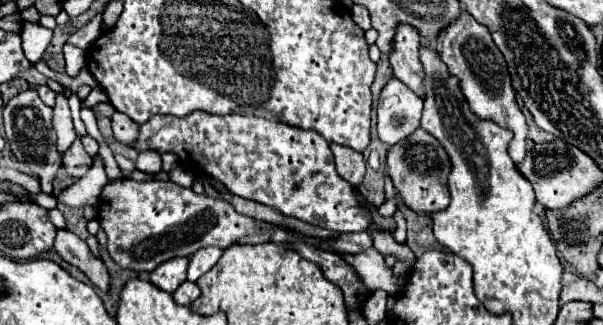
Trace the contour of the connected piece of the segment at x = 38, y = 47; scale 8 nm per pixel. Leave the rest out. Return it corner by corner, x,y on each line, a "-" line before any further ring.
22,22
22,32
20,32
22,40
24,40
24,54
30,62
36,62
42,58
42,54
46,52
54,32
40,26
40,24
34,24
34,22

